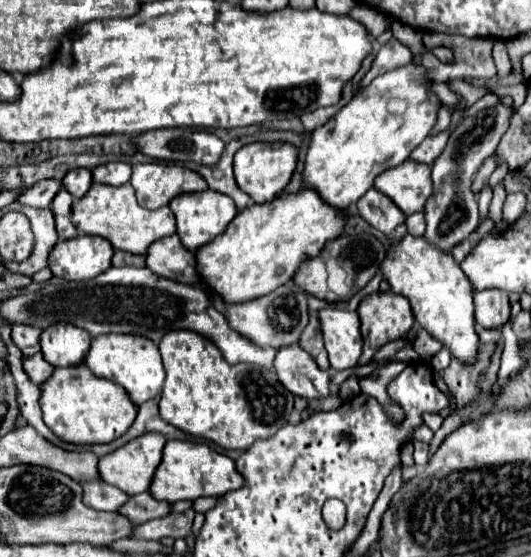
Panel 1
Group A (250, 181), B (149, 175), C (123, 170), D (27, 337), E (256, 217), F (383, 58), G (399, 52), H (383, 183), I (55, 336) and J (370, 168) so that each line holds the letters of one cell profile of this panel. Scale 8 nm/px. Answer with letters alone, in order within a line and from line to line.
A
B
C
D
E
F G
H
I
J

